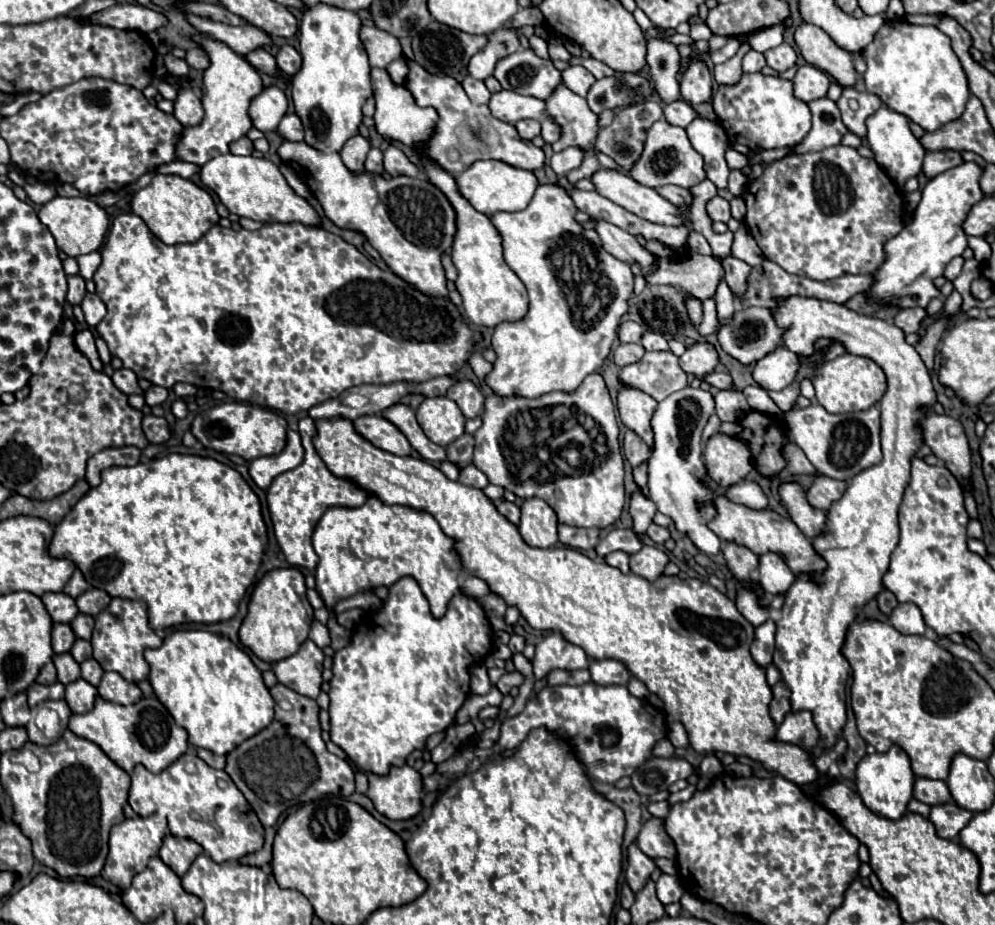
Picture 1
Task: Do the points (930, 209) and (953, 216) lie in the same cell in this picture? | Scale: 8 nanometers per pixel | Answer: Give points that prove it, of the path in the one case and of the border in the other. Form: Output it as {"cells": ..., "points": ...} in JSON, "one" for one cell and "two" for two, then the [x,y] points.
{"cells":"one","points":[[946,210]]}

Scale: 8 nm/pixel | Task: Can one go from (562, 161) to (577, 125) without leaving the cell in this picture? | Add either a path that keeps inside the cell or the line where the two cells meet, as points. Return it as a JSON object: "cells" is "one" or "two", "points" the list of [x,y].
{"cells":"two","points":[[555,150],[579,147],[582,148],[582,151],[585,151],[581,167],[569,172],[567,177]]}

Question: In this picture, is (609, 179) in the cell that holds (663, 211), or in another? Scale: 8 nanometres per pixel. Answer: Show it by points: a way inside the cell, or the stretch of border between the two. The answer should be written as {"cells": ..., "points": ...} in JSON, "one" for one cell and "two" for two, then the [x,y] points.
{"cells":"one","points":[[635,194]]}

